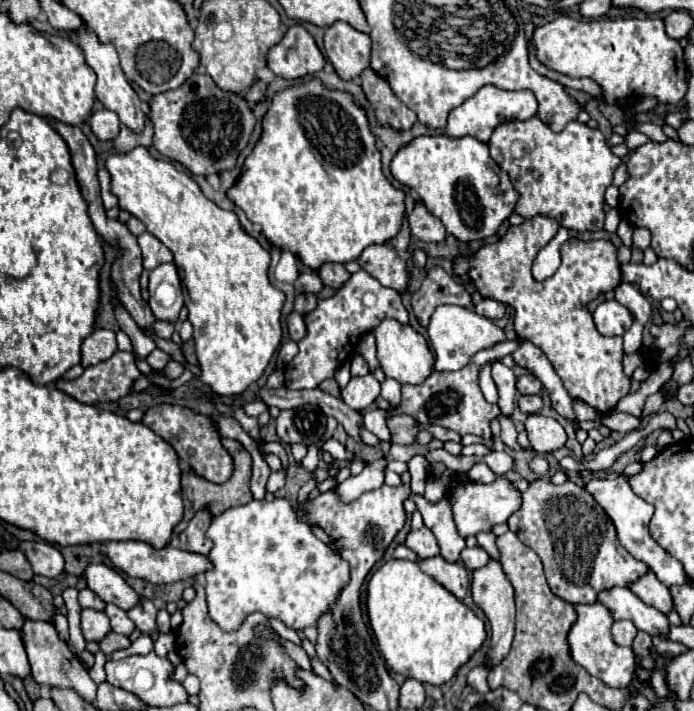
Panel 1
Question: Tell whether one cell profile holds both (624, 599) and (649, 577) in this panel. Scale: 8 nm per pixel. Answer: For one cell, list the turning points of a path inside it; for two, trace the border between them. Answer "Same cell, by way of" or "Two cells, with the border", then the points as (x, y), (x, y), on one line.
Two cells, with the border (629, 587), (644, 604), (653, 606), (656, 610), (660, 610), (660, 612), (666, 615)

